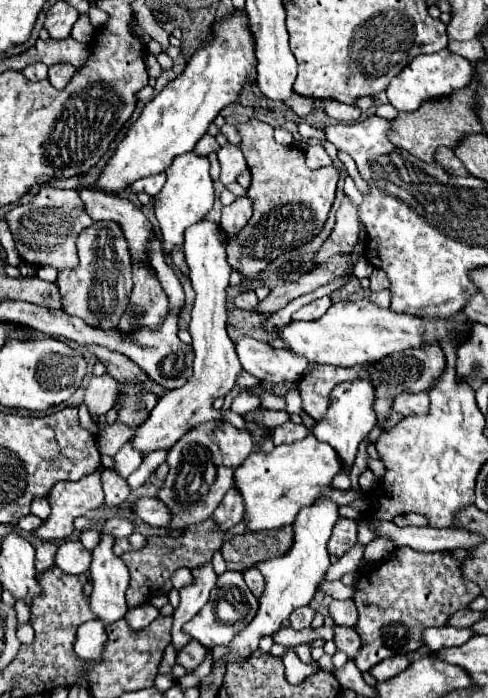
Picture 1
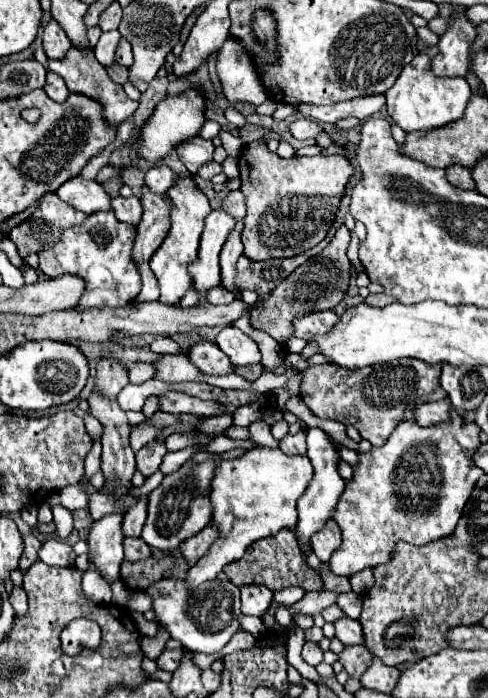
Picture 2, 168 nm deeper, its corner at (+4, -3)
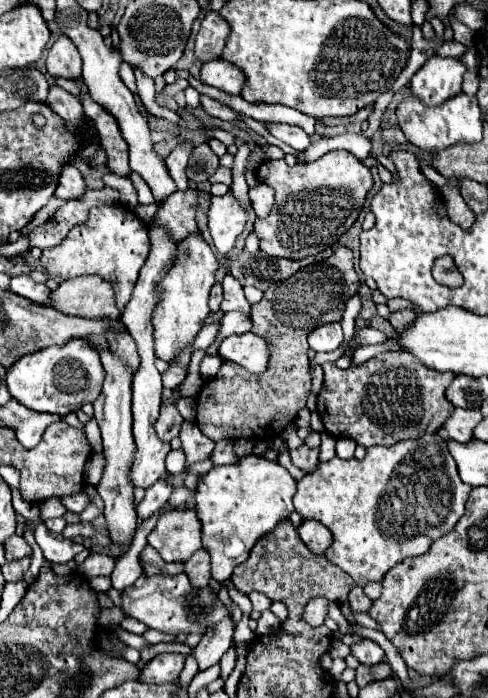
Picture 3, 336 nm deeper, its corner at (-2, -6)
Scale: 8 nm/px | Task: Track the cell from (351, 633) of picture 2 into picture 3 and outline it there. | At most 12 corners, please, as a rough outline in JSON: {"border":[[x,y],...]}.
{"border":[[374,640],[352,646],[364,666],[384,662],[384,650]]}

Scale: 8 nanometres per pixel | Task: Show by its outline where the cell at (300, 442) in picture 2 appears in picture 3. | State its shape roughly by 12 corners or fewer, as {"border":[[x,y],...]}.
{"border":[[306,444],[290,450],[292,464],[314,472],[320,464],[318,448]]}

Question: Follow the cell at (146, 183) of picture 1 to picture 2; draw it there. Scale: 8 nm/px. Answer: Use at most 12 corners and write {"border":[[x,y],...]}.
{"border":[[158,163],[146,173],[144,185],[164,195],[176,177],[168,165]]}

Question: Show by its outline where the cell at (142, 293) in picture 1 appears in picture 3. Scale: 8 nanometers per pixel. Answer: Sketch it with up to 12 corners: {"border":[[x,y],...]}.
{"border":[[200,190],[174,192],[158,204],[152,224],[174,240],[200,232]]}

